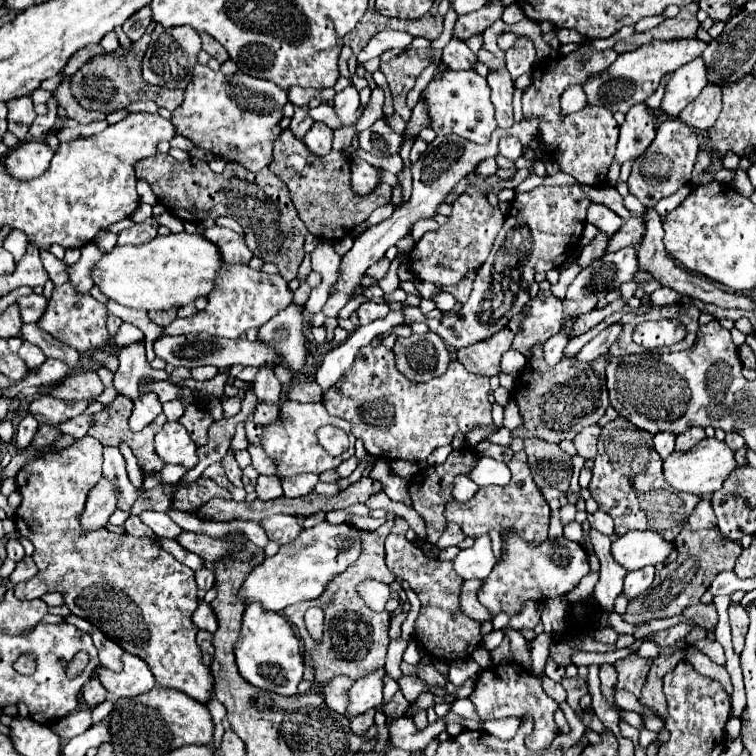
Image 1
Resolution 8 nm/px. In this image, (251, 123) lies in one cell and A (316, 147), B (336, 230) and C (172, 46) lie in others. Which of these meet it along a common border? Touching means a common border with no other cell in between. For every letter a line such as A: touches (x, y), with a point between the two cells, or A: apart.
A: apart
B: touches (272, 147)
C: touches (190, 78)

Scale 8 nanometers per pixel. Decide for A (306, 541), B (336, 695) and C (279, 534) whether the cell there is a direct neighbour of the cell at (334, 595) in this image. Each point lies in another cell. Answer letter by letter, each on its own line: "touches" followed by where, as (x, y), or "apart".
A: touches (332, 578)
B: touches (338, 676)
C: apart

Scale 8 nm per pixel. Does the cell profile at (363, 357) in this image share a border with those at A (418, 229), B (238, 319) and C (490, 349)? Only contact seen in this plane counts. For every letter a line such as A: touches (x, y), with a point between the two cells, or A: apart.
A: apart
B: apart
C: touches (467, 370)

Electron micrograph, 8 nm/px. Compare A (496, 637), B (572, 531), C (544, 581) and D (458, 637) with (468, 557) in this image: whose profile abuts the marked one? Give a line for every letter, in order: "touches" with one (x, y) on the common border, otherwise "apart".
A: apart
B: apart
C: touches (491, 571)
D: touches (455, 571)

